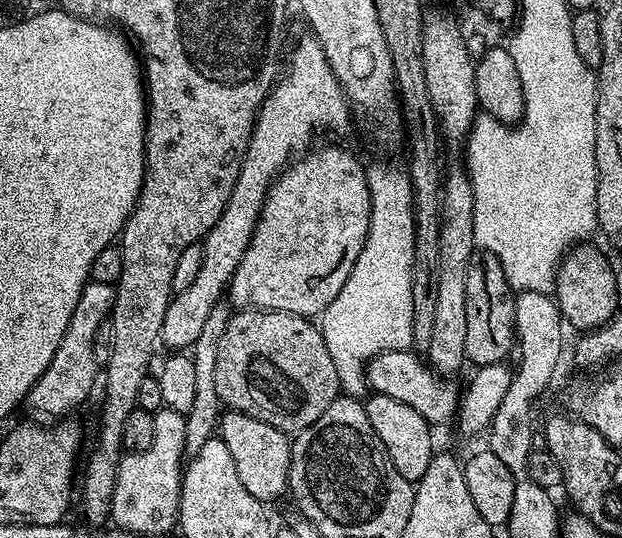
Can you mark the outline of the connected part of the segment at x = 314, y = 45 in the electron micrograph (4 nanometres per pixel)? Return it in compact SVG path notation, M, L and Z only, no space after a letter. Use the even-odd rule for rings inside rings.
M305 34L288 60L288 69L285 72L283 69L282 75L272 85L272 91L256 116L256 125L252 127L252 137L248 140L248 149L240 167L238 182L234 182L230 202L226 202L226 210L222 210L218 222L202 241L202 270L198 270L198 278L194 278L187 290L175 293L168 304L160 331L160 344L163 347L172 348L168 350L191 349L210 310L214 310L216 303L227 293L244 251L250 246L250 238L273 180L288 167L294 154L313 143L311 140L315 132L323 128L346 131L348 116L350 105L344 98L338 78L334 78L330 70L330 62L326 62L320 41L311 34Z

